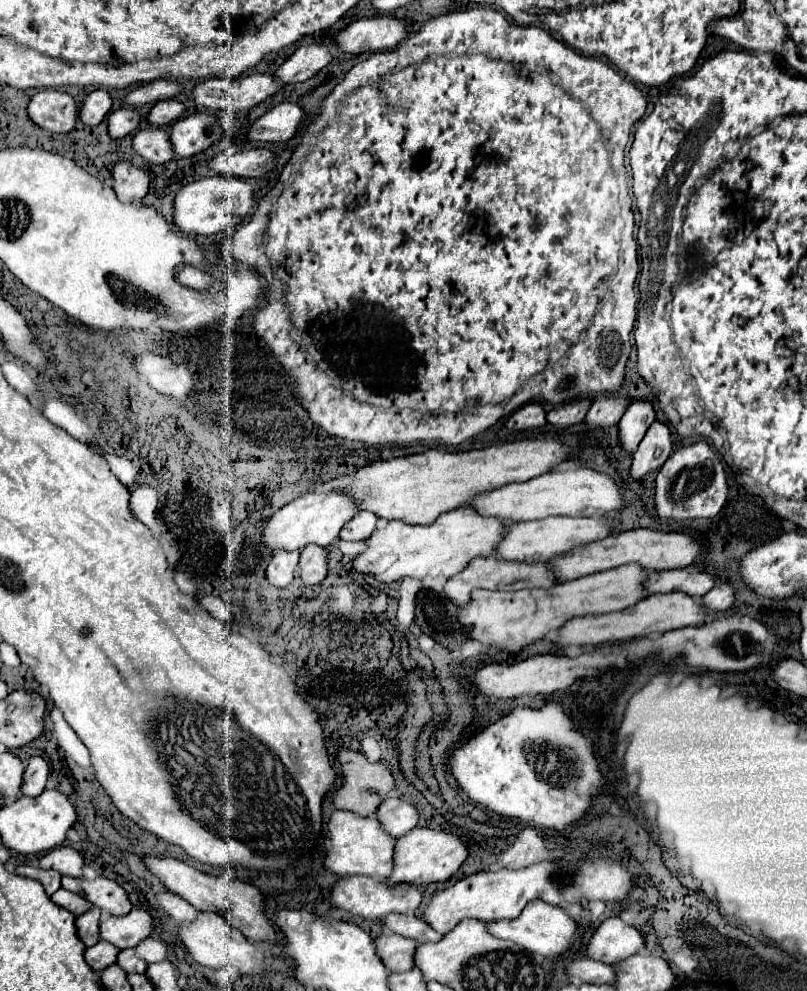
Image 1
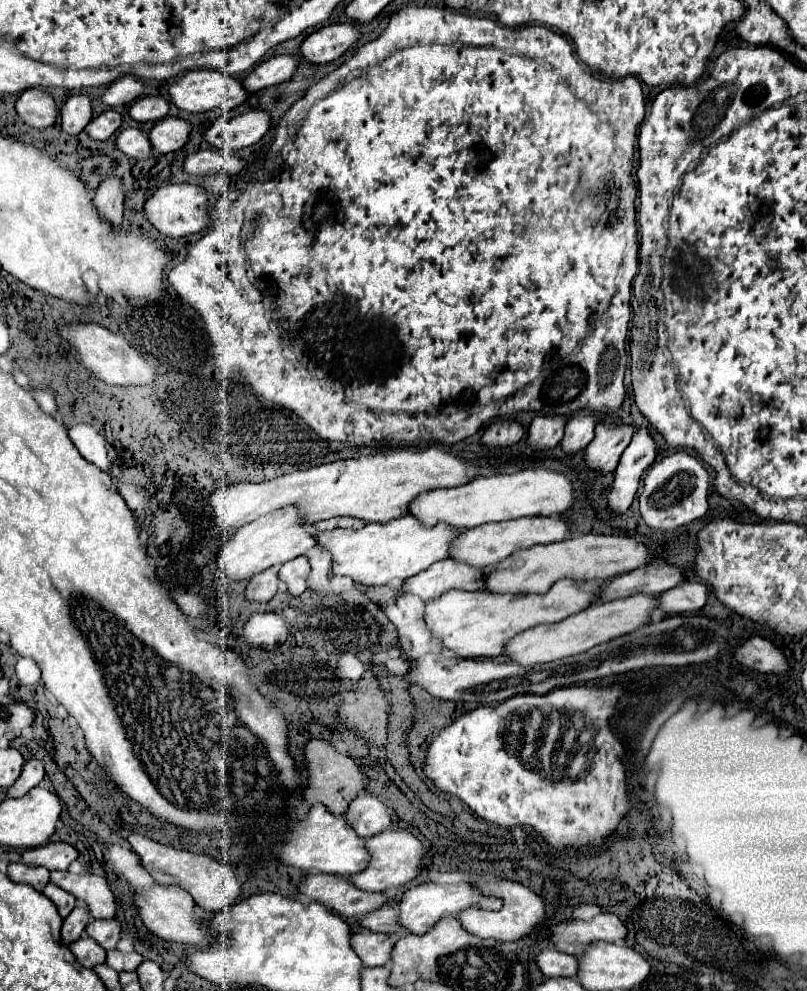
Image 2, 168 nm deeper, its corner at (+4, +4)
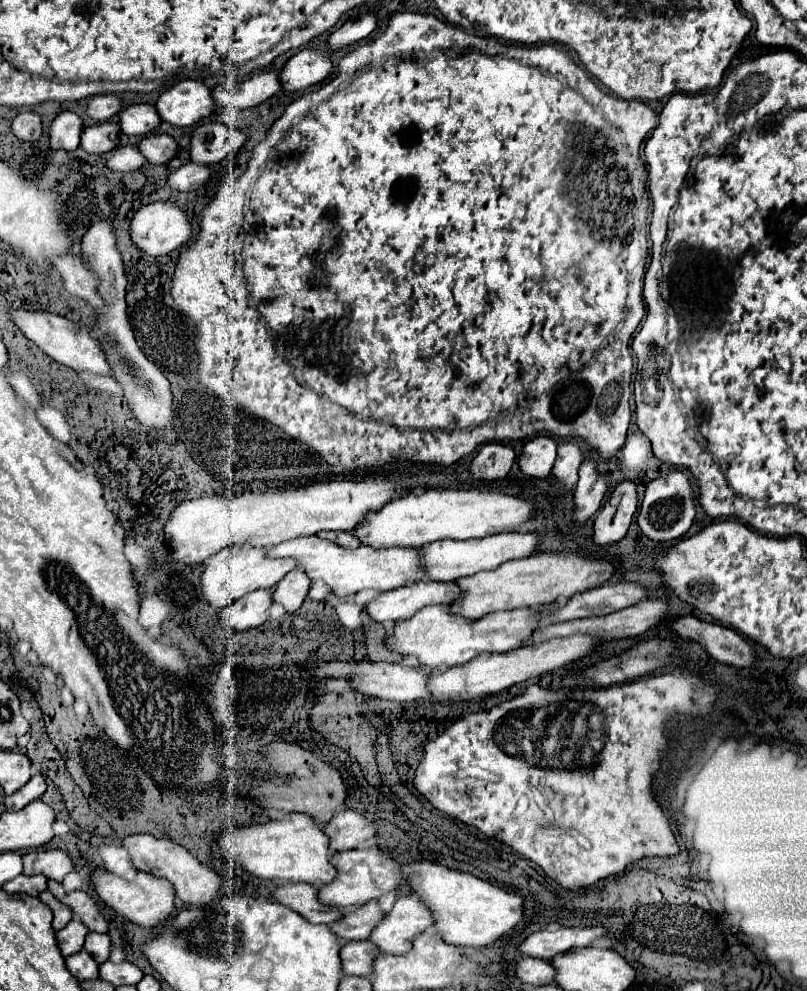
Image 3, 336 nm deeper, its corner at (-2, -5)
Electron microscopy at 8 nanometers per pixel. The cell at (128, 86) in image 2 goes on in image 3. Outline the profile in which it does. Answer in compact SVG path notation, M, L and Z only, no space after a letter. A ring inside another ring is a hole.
M102 94L102 96L92 96L88 106L86 106L86 114L94 120L94 122L106 122L112 116L116 116L122 110L122 102L116 94Z

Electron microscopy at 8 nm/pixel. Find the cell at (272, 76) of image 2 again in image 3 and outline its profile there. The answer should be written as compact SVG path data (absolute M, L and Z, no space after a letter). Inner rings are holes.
M262 72L244 82L236 82L236 84L226 82L222 86L216 86L212 90L212 98L220 108L246 110L246 108L254 108L254 106L266 102L280 88L282 86L280 86L278 74Z

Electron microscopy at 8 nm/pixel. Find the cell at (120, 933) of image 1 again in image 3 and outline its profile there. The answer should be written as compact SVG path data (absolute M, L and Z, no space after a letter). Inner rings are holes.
M88 932L86 934L86 942L84 942L84 950L98 962L106 962L108 954L110 954L110 938L108 934L96 934L96 932Z

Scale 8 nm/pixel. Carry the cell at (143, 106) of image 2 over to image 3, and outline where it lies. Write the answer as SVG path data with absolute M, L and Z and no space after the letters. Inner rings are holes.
M150 104L128 106L118 116L120 116L120 130L128 136L150 134L160 124L160 116L156 116L156 108Z

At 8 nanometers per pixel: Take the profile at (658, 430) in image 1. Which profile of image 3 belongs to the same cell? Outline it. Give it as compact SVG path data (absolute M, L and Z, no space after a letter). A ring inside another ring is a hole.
M620 482L594 520L592 542L598 546L606 546L622 540L628 532L636 508L636 486L632 482Z

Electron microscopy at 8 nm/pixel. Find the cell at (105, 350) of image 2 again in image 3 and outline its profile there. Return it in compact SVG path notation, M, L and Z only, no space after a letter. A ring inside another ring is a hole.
M18 308L18 310L10 310L10 318L28 340L32 340L42 352L46 352L56 362L70 366L74 370L88 370L94 374L110 376L110 368L108 368L108 362L104 360L100 344L90 336L88 330L80 330L74 322L70 322L58 314L48 314L42 310L28 312L24 308Z

